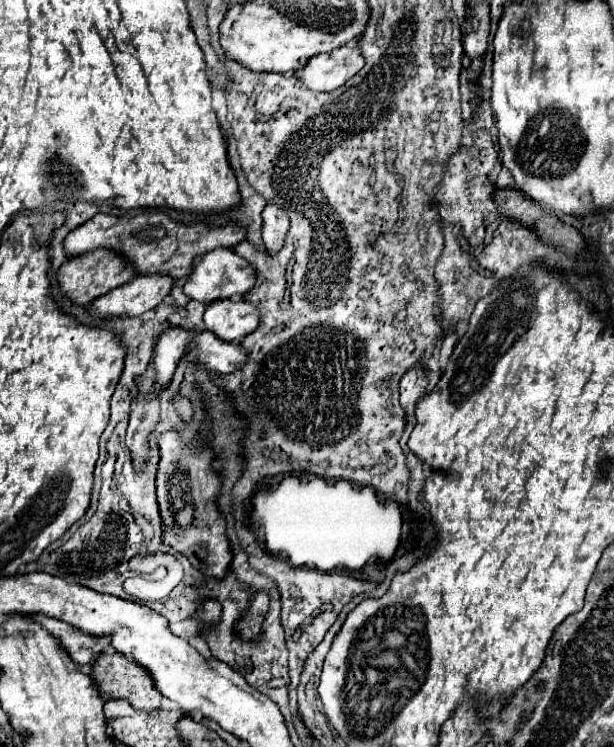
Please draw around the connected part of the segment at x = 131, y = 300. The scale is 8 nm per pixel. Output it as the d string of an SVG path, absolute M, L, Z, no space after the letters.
M138 275L132 281L94 299L94 303L90 303L90 313L94 317L136 317L154 309L172 287L174 279L170 279L170 275Z

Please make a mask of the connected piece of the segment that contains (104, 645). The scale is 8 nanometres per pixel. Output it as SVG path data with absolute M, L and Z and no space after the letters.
M34 615L34 619L42 623L58 639L58 643L70 653L70 657L78 665L92 665L92 661L110 647L110 639L86 635L78 627L66 625L58 619L52 619L46 615Z

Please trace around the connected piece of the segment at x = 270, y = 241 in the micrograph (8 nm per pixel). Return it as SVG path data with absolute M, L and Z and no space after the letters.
M268 203L262 211L262 239L264 245L270 253L276 253L282 243L284 243L284 235L288 231L288 215L282 211L282 207L276 207L276 203Z

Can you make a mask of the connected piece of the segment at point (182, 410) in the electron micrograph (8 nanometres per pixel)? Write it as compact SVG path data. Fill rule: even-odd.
M176 397L174 405L176 405L176 409L178 409L178 413L180 413L182 421L184 421L184 423L188 423L188 421L192 419L192 405L190 405L190 401L188 401L188 399L184 399L184 397Z

